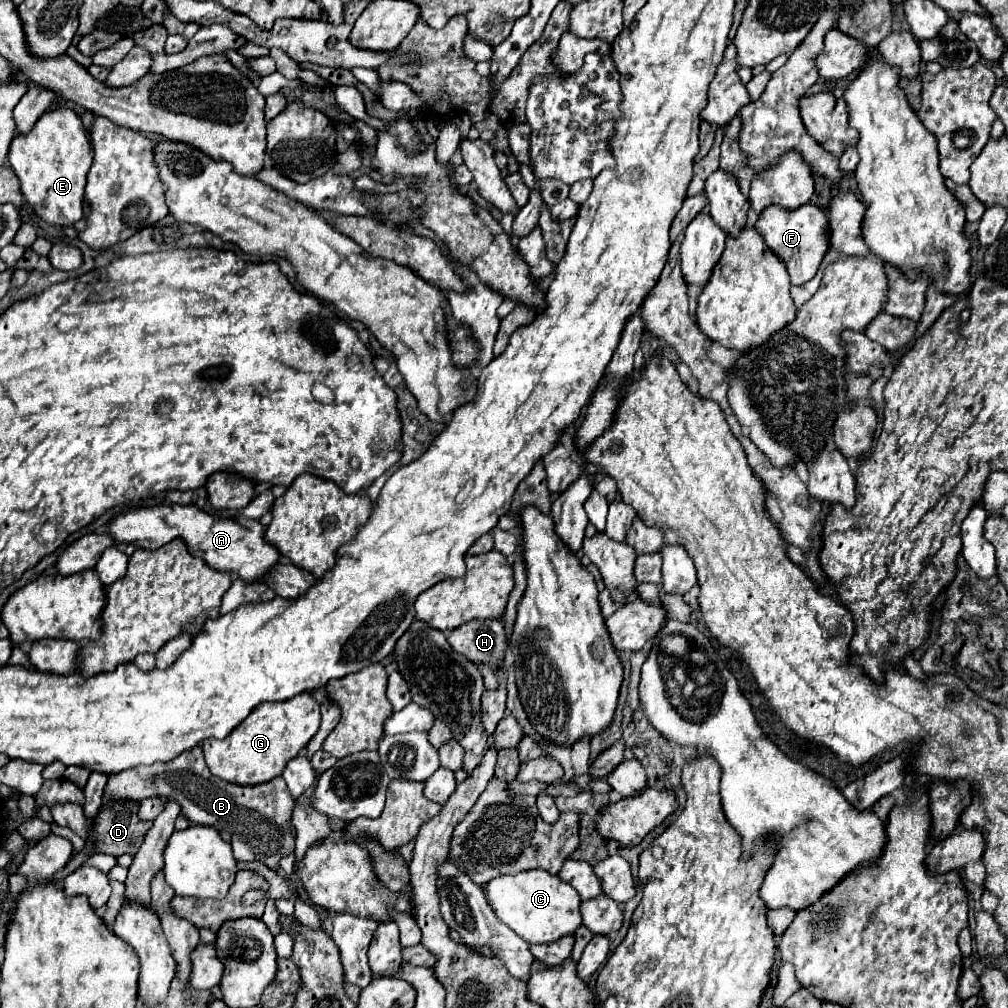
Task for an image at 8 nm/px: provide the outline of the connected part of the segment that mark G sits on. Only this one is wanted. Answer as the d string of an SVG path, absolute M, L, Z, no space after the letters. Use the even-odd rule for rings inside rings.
M301 693L283 703L261 703L251 715L225 739L203 741L205 761L215 777L237 785L259 785L279 777L285 765L307 747L319 729L319 701L311 693Z

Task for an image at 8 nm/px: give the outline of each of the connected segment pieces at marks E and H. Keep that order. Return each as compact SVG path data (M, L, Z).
M69 109L45 111L33 129L25 135L17 135L9 147L9 165L21 181L21 193L35 213L59 227L67 227L83 219L83 189L87 183L87 171L93 163L93 147L79 115Z
M499 619L485 621L469 621L463 627L447 633L451 647L465 655L473 663L483 663L493 669L505 661L507 653L507 637L503 623Z

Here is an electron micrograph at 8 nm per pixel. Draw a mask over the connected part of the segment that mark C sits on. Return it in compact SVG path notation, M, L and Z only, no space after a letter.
M543 869L501 875L487 885L485 897L497 917L527 943L555 943L561 937L575 935L575 931L583 925L579 893L569 883Z

